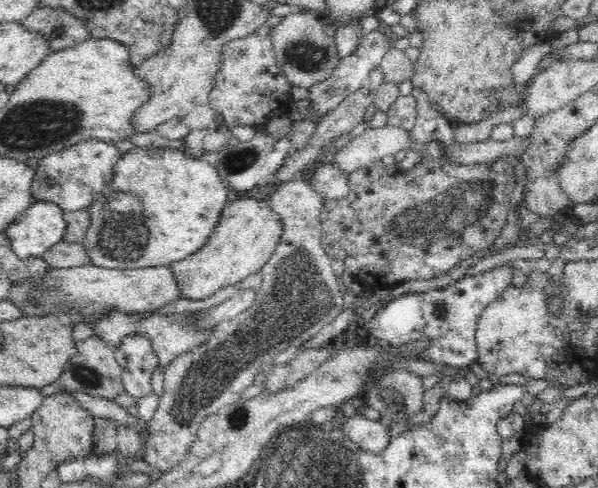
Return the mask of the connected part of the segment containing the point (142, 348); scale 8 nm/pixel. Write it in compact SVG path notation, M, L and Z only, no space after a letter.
M127 336L114 348L115 359L121 365L123 389L136 399L153 393L153 372L160 365L151 341L142 336Z

